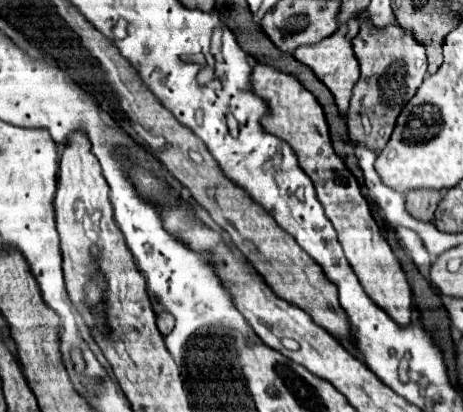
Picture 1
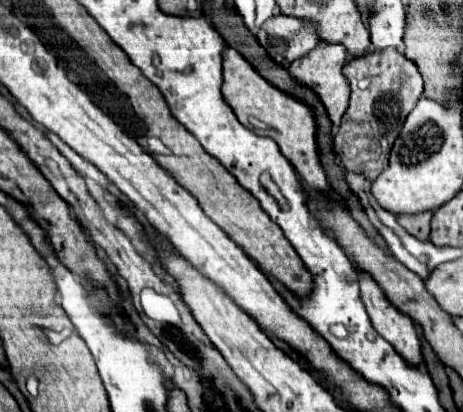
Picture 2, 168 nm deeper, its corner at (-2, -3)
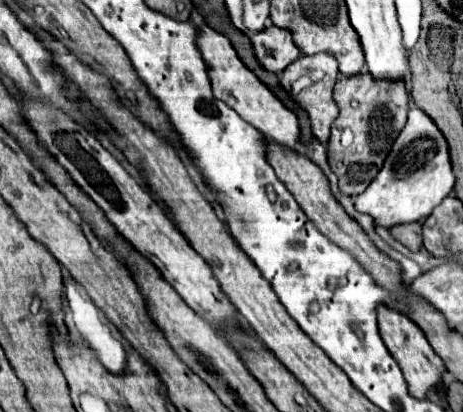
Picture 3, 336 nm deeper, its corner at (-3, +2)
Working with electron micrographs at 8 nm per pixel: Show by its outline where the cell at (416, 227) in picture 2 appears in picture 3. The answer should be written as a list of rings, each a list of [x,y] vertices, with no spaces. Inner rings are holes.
[[[421,221],[401,223],[401,225],[395,225],[395,227],[391,229],[391,233],[393,233],[393,237],[395,237],[397,241],[401,241],[403,245],[407,245],[411,251],[417,251],[417,249],[423,245],[421,227],[423,227]]]

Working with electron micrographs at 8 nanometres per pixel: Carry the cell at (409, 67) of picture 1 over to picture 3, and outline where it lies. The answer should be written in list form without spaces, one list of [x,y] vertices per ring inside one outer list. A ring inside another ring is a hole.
[[[371,73],[341,77],[335,83],[335,101],[339,105],[337,123],[329,137],[329,165],[339,177],[339,189],[347,195],[359,195],[381,171],[383,161],[401,133],[409,113],[409,93],[403,81],[377,81]]]

